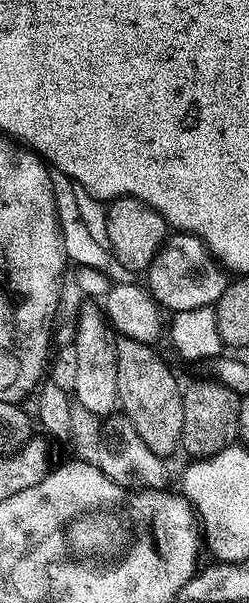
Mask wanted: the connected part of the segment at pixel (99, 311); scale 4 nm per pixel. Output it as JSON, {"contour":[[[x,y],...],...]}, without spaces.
{"contour":[[[86,301],[84,303],[86,304],[78,313],[76,337],[72,341],[77,363],[76,383],[72,387],[72,393],[80,407],[82,405],[88,412],[100,415],[99,417],[106,417],[119,404],[116,366],[118,339],[106,318],[105,310],[97,302]]]}

